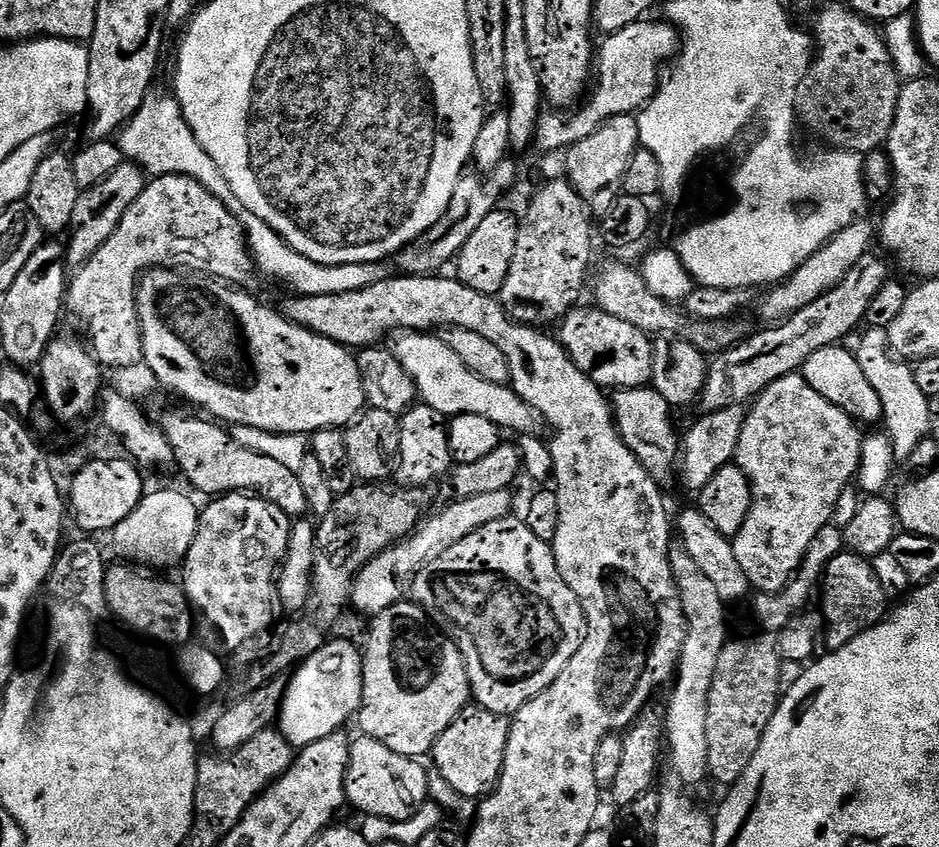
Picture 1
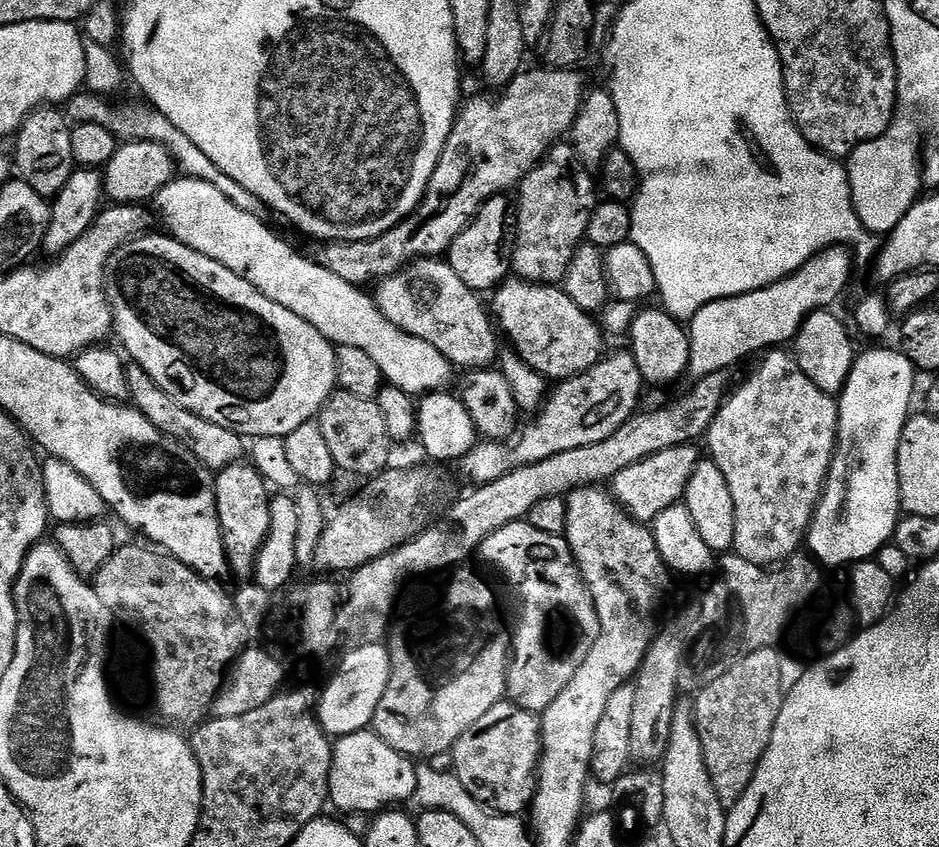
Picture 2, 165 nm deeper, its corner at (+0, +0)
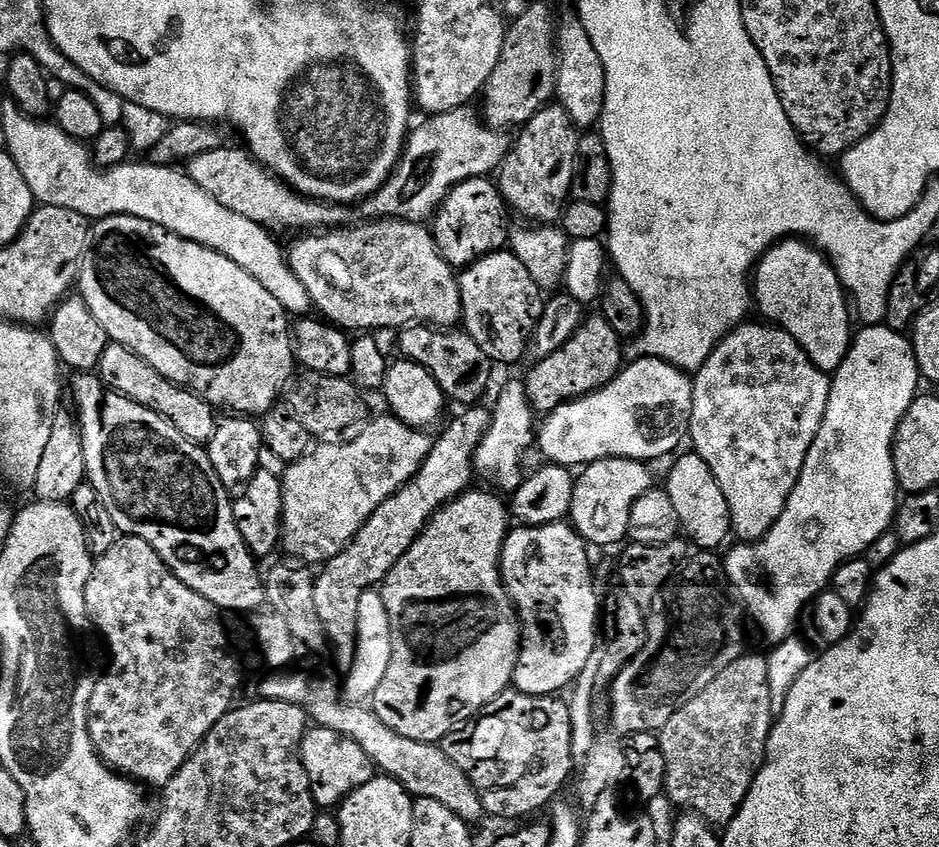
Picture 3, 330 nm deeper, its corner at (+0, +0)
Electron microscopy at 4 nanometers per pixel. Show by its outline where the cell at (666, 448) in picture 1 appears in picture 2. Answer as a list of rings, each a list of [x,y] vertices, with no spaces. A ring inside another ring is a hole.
[[[631,351],[610,352],[601,355],[600,361],[585,372],[559,381],[529,419],[533,420],[525,423],[515,436],[499,442],[477,443],[461,457],[458,467],[473,480],[472,484],[488,484],[522,466],[542,462],[542,458],[554,458],[562,450],[578,450],[578,446],[602,442],[602,438],[610,438],[618,426],[636,415],[641,407],[640,391],[646,388],[638,362],[634,362]]]

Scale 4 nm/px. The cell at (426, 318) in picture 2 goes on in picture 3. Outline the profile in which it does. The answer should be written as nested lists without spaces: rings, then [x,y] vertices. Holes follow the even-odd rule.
[[[369,220],[331,230],[316,230],[301,235],[287,249],[288,265],[306,286],[312,305],[325,321],[341,330],[403,330],[414,324],[426,324],[437,330],[459,325],[463,300],[457,269],[450,267],[438,250],[436,240],[424,224],[405,220]]]

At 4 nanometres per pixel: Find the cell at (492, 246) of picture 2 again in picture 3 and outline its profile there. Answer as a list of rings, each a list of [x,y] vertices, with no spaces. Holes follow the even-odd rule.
[[[479,176],[452,188],[450,195],[440,203],[430,231],[442,258],[446,258],[450,267],[463,270],[487,255],[501,251],[509,243],[508,215],[508,201],[500,193],[499,183]]]

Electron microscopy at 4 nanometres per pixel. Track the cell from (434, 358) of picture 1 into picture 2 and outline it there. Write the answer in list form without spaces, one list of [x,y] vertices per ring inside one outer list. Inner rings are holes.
[[[187,178],[172,180],[156,193],[155,204],[161,218],[164,219],[165,226],[169,228],[165,229],[175,240],[190,246],[198,254],[226,266],[226,270],[234,270],[234,274],[246,278],[246,282],[250,282],[250,286],[266,294],[266,298],[278,302],[278,306],[286,306],[286,310],[310,322],[310,326],[314,326],[314,330],[318,330],[318,334],[326,337],[332,345],[345,344],[363,350],[376,363],[378,370],[382,370],[385,381],[391,387],[402,390],[413,398],[449,387],[454,366],[446,357],[438,354],[438,350],[434,350],[430,342],[422,342],[422,338],[414,338],[414,334],[406,334],[406,330],[394,326],[390,318],[386,318],[376,309],[375,299],[369,293],[367,296],[364,293],[367,291],[363,287],[346,282],[346,278],[338,278],[338,274],[330,274],[330,270],[317,264],[315,259],[308,257],[307,260],[302,253],[295,252],[278,233],[271,232],[263,224],[260,216],[250,214],[246,210],[238,210],[238,206],[234,206],[234,202],[230,202],[230,198],[226,198],[226,194],[222,194],[222,190],[218,190],[210,182]]]

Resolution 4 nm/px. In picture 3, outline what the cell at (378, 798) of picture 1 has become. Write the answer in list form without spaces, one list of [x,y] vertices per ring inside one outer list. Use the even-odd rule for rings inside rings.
[[[313,727],[304,736],[304,746],[300,753],[303,754],[306,774],[312,783],[312,793],[321,809],[335,809],[351,792],[366,786],[366,782],[370,782],[374,775],[374,765],[366,750],[358,742],[334,730]]]

